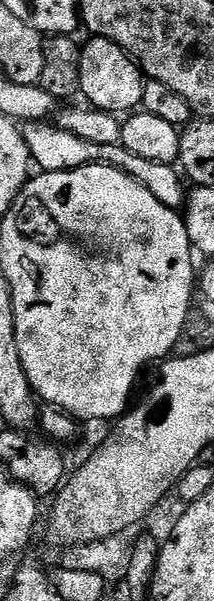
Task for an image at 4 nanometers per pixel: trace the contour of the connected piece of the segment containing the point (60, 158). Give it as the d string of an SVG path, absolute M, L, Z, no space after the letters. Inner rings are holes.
M48 121L25 124L23 135L25 143L29 147L31 160L41 172L66 172L74 168L86 167L90 163L106 163L110 167L128 173L134 180L140 181L161 204L168 205L174 210L179 210L185 204L185 182L181 172L173 164L137 157L120 143L98 146L95 143L84 141L78 134L64 130L57 124Z

